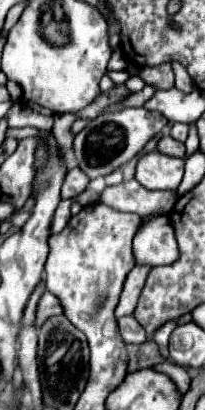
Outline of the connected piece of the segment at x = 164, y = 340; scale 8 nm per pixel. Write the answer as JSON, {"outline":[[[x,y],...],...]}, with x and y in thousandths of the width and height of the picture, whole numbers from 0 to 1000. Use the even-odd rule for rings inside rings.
{"outline":[[[873,773],[873,783],[854,783],[854,788],[815,788],[815,793],[795,793],[766,812],[756,812],[756,837],[776,841],[776,856],[785,856],[785,866],[824,866],[815,861],[815,837],[824,837],[824,817],[834,817],[834,807],[854,802],[854,793],[883,793],[883,788],[902,788],[902,773]]]}

